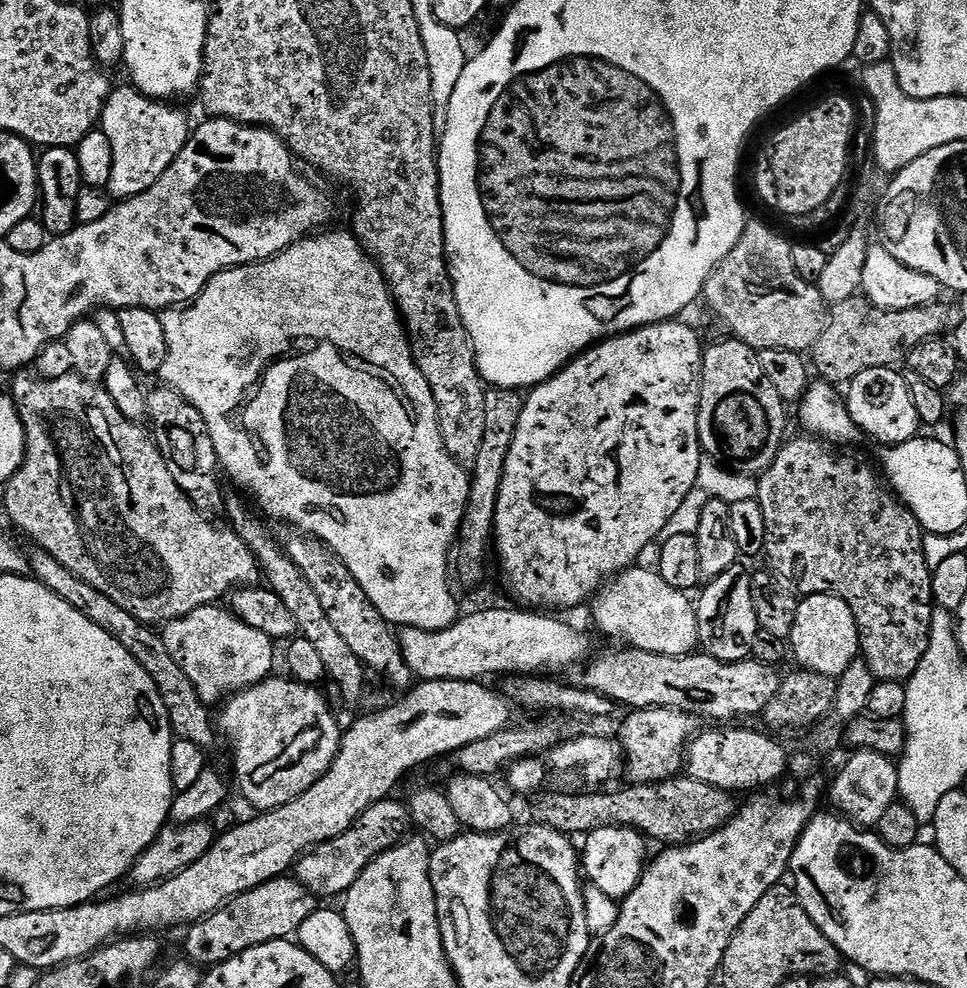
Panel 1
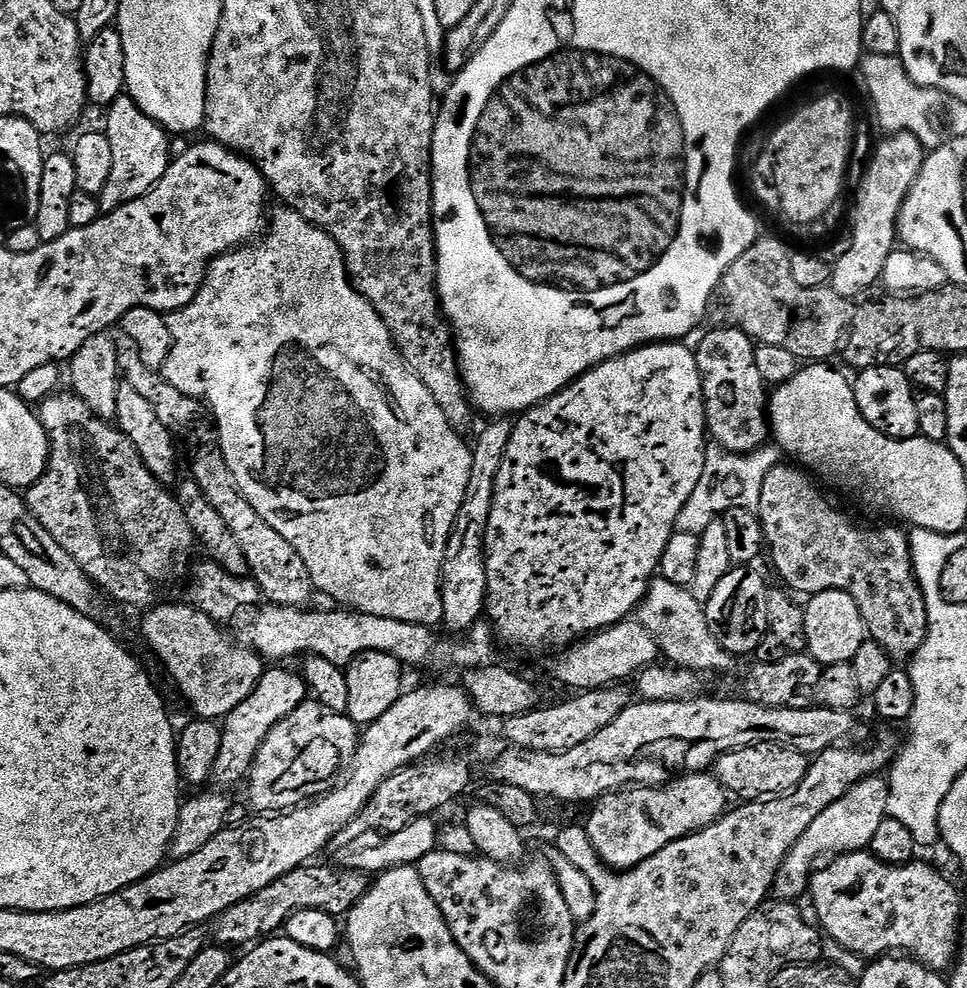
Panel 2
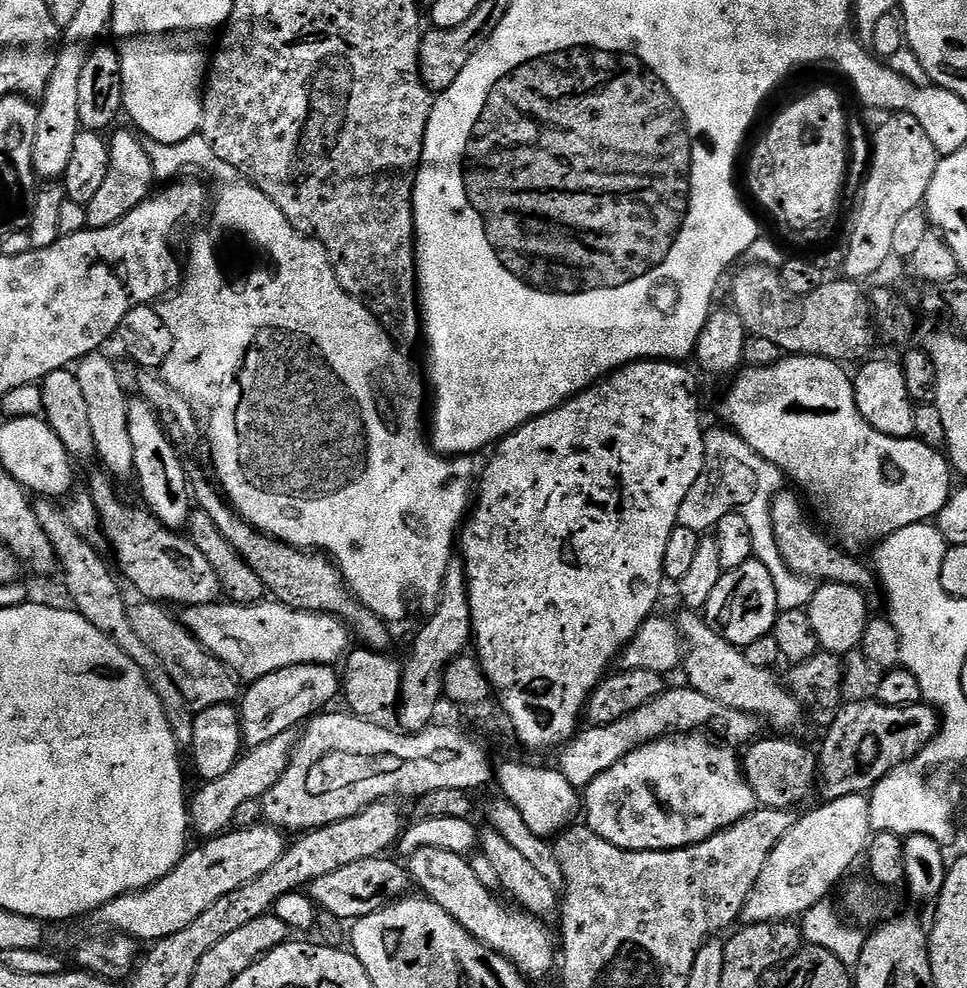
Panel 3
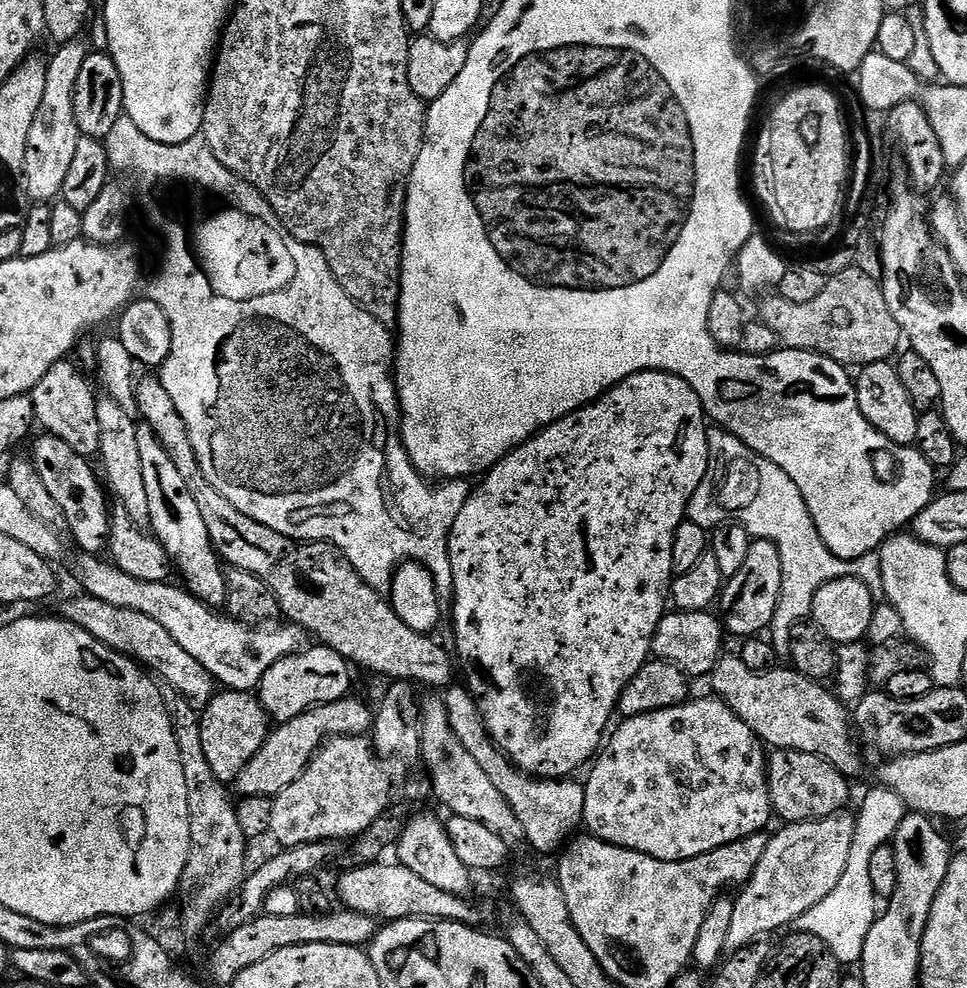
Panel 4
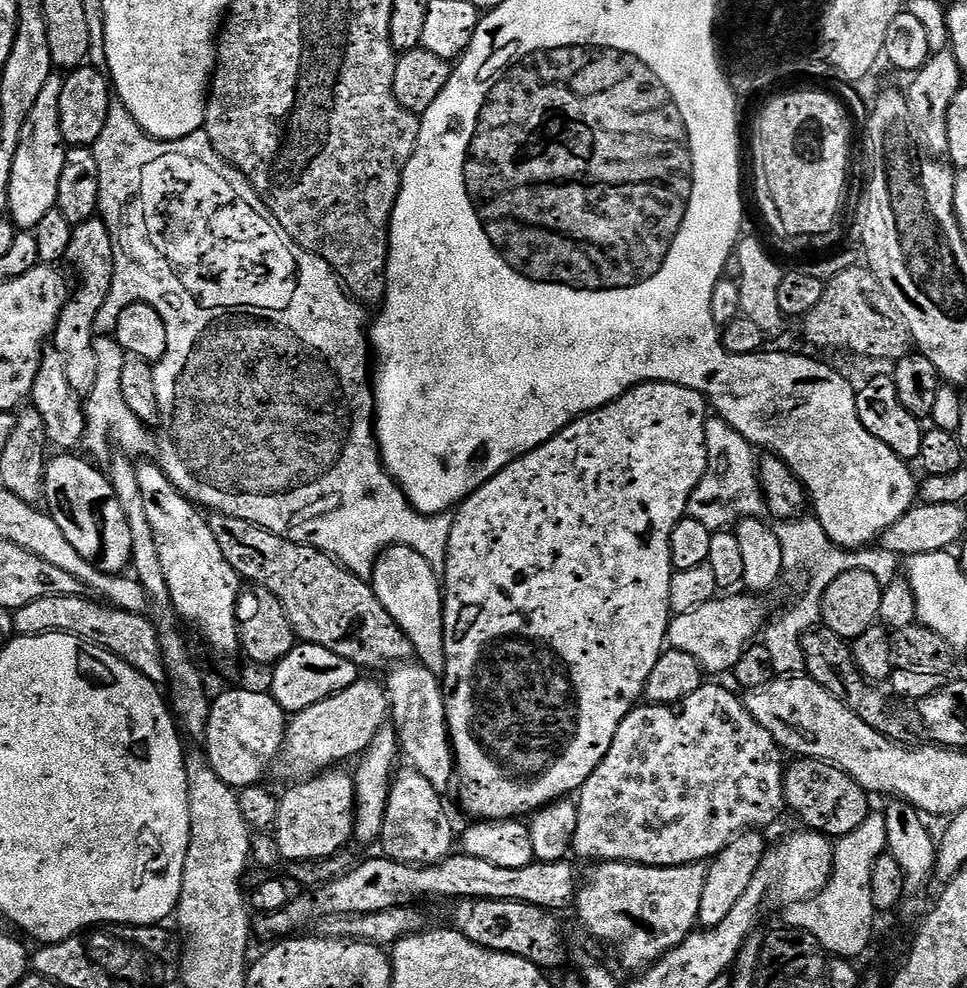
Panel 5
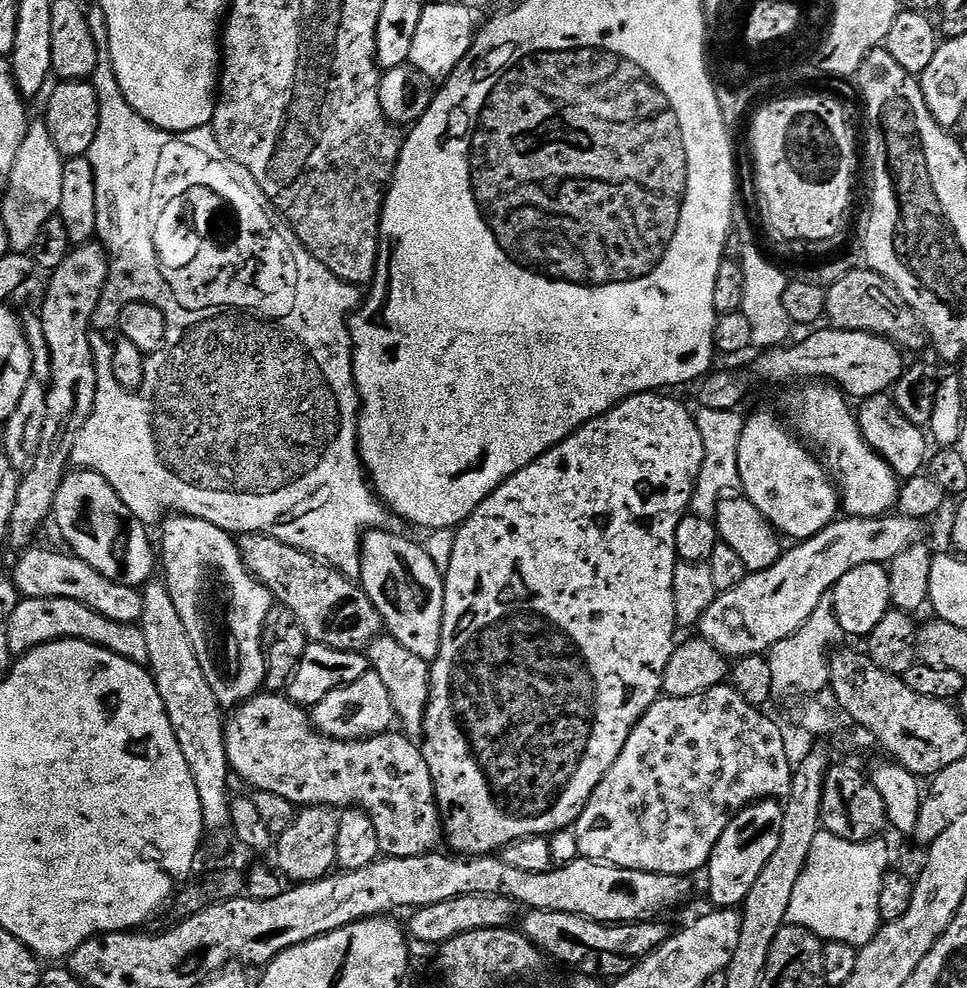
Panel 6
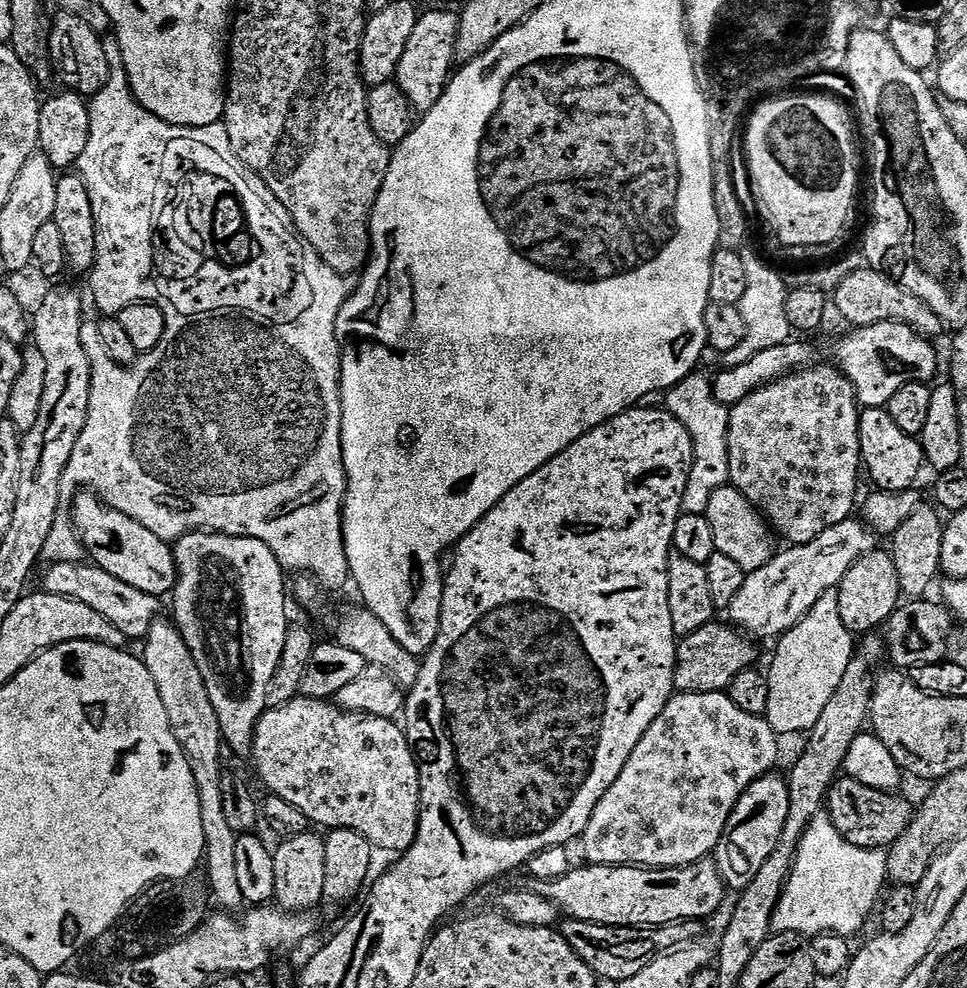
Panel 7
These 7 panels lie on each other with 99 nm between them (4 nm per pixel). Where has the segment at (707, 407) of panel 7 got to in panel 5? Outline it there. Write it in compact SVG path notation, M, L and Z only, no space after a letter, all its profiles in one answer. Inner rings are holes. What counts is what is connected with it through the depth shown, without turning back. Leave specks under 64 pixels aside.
M709 418L706 422L706 450L706 474L702 474L702 482L698 482L688 500L687 515L713 530L724 530L742 520L759 517L766 505L760 490L758 452L743 431L725 420Z

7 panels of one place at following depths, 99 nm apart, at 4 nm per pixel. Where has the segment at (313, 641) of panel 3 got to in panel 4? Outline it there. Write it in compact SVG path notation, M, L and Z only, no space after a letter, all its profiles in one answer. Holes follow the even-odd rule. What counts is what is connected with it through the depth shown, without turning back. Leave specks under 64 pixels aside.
M80 554L76 560L76 580L81 584L87 595L98 598L102 602L110 602L110 606L122 606L122 610L138 610L138 614L146 614L146 618L154 618L154 622L160 623L186 650L186 654L192 655L197 662L202 662L206 670L215 676L217 685L223 686L230 692L252 692L259 689L260 680L278 662L287 656L294 656L301 651L306 644L306 633L303 628L291 622L272 622L267 626L249 626L241 620L234 620L223 611L211 608L204 604L195 594L176 582L142 582L140 578L130 578L130 574L122 574L115 564L96 554Z

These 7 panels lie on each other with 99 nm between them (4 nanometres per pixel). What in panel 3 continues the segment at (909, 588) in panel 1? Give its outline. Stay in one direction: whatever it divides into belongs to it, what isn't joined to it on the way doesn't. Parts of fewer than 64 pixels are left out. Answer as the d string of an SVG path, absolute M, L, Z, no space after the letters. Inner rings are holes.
M792 491L793 493L787 492L777 495L774 501L771 518L772 531L770 533L771 539L776 539L775 551L784 559L784 565L792 569L793 572L798 573L799 576L815 578L820 582L845 584L851 588L868 590L872 580L874 584L873 569L869 565L868 569L860 561L860 558L845 552L843 548L833 543L823 531L820 531L821 533L816 532L817 525L815 523L812 525L808 521L808 516L804 513L805 505L802 503L801 497L795 491Z

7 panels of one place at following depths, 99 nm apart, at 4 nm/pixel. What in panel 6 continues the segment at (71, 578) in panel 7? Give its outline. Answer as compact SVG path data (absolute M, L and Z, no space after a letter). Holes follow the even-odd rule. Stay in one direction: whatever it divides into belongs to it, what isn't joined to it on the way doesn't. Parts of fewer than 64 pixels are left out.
M32 546L23 553L24 556L16 564L16 569L10 572L11 579L16 582L16 589L21 597L34 598L70 598L83 604L88 604L90 610L98 614L106 614L113 622L123 624L139 624L142 618L142 592L139 588L122 586L106 574L98 574L94 566L82 562L74 554L51 552L48 548Z

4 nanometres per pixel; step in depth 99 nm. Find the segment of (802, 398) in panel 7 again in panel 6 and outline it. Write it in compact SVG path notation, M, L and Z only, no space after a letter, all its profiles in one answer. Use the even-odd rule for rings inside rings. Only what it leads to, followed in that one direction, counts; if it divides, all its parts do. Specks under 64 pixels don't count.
M756 412L752 417L749 415L742 438L738 438L738 474L744 499L754 502L754 506L762 510L781 537L788 539L789 536L789 541L799 542L814 538L814 534L830 526L841 515L842 497L827 467L805 447L801 437L794 434L791 427L788 428L784 428L783 422L772 412Z

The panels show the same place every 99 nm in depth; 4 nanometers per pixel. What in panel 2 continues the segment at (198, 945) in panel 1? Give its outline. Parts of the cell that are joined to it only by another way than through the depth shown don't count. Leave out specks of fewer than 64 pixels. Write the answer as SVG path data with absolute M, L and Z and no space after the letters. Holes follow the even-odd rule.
M309 862L303 868L290 870L290 874L282 874L282 878L270 882L270 886L258 890L258 894L230 906L214 922L215 943L229 950L255 945L257 942L279 933L283 929L284 923L290 918L290 914L303 908L322 910L337 918L347 917L348 911L368 892L369 873L343 866L315 868L316 866L315 863Z

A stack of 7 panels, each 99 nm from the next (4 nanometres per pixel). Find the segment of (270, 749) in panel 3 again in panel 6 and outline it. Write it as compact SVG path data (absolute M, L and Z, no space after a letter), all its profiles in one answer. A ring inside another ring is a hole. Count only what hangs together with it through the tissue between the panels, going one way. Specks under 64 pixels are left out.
M371 670L362 674L358 682L330 690L322 702L311 705L310 715L313 726L323 736L335 740L364 740L368 736L381 736L397 723L394 702L390 702L390 690L386 690L386 682L382 682L379 674Z

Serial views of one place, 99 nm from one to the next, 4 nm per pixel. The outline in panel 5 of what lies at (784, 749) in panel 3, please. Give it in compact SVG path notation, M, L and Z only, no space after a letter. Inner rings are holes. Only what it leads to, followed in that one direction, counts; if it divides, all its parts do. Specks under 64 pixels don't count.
M796 758L784 770L785 805L801 820L805 829L839 838L858 830L870 815L869 793L838 766L825 760Z

